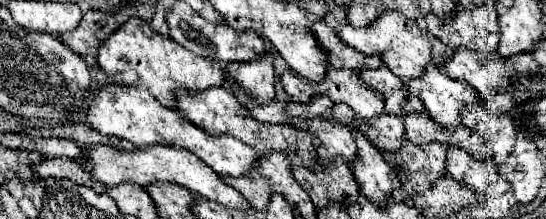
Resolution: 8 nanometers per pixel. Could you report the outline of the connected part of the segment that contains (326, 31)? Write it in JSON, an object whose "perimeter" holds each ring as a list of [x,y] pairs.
{"perimeter":[[[323,20],[321,22],[315,22],[313,24],[313,34],[315,38],[319,40],[319,44],[323,46],[323,50],[327,52],[329,56],[329,64],[333,68],[349,68],[349,70],[357,70],[361,72],[363,68],[369,68],[369,70],[375,70],[379,68],[383,62],[379,58],[379,54],[373,54],[373,56],[367,56],[363,52],[357,52],[355,48],[347,46],[331,26],[327,26]]]}

